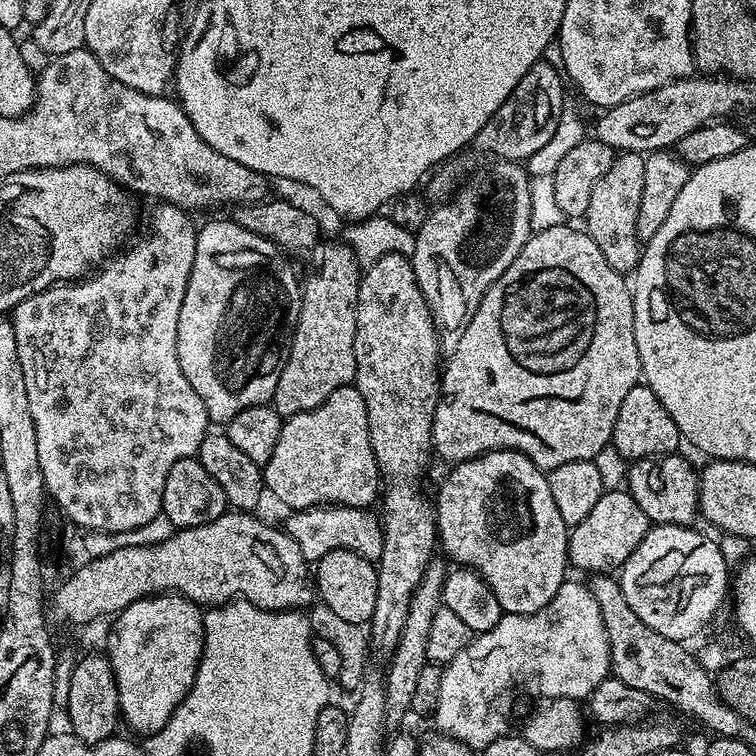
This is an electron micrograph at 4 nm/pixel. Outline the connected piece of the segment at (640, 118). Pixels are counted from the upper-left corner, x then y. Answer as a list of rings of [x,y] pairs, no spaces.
[[[693,74],[686,80],[675,80],[601,111],[596,120],[594,136],[617,153],[647,154],[668,150],[679,145],[680,140],[686,138],[686,134],[698,130],[702,125],[732,118],[739,108],[750,107],[751,91],[753,92],[753,89],[747,83],[733,80],[723,74]]]

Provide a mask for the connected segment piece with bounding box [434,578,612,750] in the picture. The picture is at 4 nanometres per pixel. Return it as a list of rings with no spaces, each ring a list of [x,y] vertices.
[[[565,579],[564,584],[558,586],[558,594],[554,594],[542,610],[525,616],[501,615],[494,630],[473,635],[466,650],[462,650],[462,654],[454,654],[452,661],[443,665],[442,694],[438,694],[438,706],[434,713],[435,727],[444,735],[451,736],[456,744],[465,744],[473,750],[485,748],[499,736],[509,735],[508,719],[512,716],[512,708],[504,704],[503,696],[511,688],[525,688],[532,696],[544,696],[540,698],[545,701],[568,696],[574,701],[584,702],[598,682],[608,679],[611,662],[606,626],[602,626],[598,602],[594,602],[587,583]]]

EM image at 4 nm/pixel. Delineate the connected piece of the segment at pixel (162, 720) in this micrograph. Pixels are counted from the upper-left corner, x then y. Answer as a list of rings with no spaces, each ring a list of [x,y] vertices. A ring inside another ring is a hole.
[[[157,594],[155,596],[147,596],[144,600],[135,600],[130,606],[123,608],[123,610],[121,610],[121,612],[115,617],[114,623],[116,623],[116,625],[112,628],[112,637],[108,640],[106,655],[110,662],[110,666],[112,667],[112,673],[116,679],[116,685],[118,686],[120,715],[125,725],[128,723],[134,731],[141,732],[141,737],[147,738],[153,736],[156,732],[160,732],[162,726],[166,726],[166,722],[170,722],[174,710],[182,702],[182,698],[186,698],[186,694],[194,686],[196,675],[198,674],[200,659],[204,656],[204,612],[202,611],[201,605],[195,604],[193,600],[188,600],[184,596],[177,596],[175,594]]]

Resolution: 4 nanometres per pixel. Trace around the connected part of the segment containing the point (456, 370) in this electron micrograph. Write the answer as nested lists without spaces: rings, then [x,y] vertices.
[[[565,222],[560,225],[551,226],[549,229],[533,231],[527,242],[522,246],[522,250],[518,254],[518,258],[514,258],[514,262],[510,262],[510,266],[503,274],[488,287],[486,294],[480,299],[480,305],[476,308],[474,318],[470,318],[470,326],[466,326],[466,330],[462,334],[462,338],[458,338],[458,346],[451,349],[449,358],[442,368],[440,378],[440,400],[436,404],[434,410],[434,418],[432,419],[432,447],[437,457],[441,456],[444,460],[449,460],[449,465],[455,466],[463,463],[464,460],[473,460],[476,456],[483,455],[484,452],[498,452],[503,448],[509,448],[515,452],[525,452],[530,458],[530,462],[537,464],[539,468],[551,470],[558,466],[563,466],[565,462],[578,462],[579,460],[594,460],[603,447],[611,445],[612,431],[614,430],[614,422],[618,422],[618,410],[622,407],[622,401],[626,398],[626,394],[630,394],[630,390],[634,390],[636,384],[641,383],[642,373],[640,370],[640,359],[638,358],[638,342],[634,342],[634,306],[632,305],[632,289],[629,281],[618,271],[614,270],[614,266],[610,266],[610,262],[606,262],[606,257],[602,255],[602,250],[598,250],[594,238],[588,236],[587,231],[571,228],[571,223]]]

